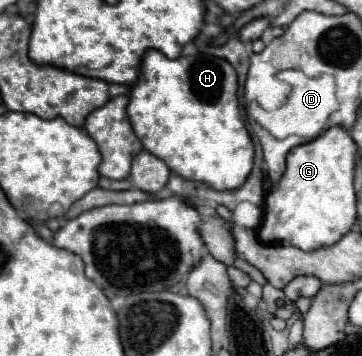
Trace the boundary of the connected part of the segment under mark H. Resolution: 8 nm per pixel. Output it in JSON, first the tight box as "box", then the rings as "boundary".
{"box":[126,50,254,190],"boundary":[[[148,50],[142,56],[140,74],[132,86],[126,112],[142,146],[160,160],[164,160],[172,172],[184,178],[210,182],[216,190],[232,190],[244,184],[254,162],[254,144],[240,116],[236,92],[238,76],[226,60],[220,60],[204,52],[170,60],[158,50]]]}

